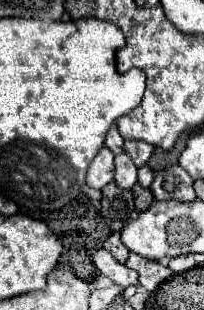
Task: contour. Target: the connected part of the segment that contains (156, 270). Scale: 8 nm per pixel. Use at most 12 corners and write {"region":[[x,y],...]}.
{"region":[[138,254],[126,266],[140,274],[140,286],[150,292],[172,276],[168,266]]}

